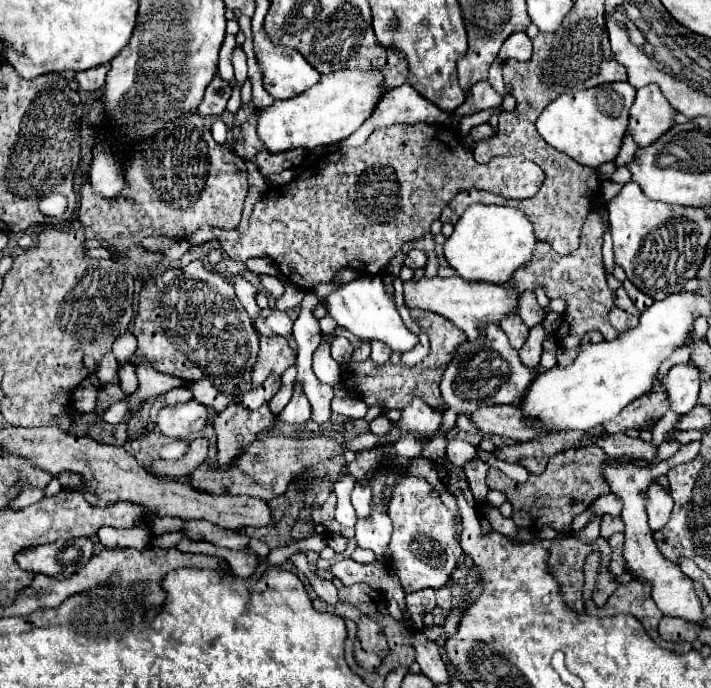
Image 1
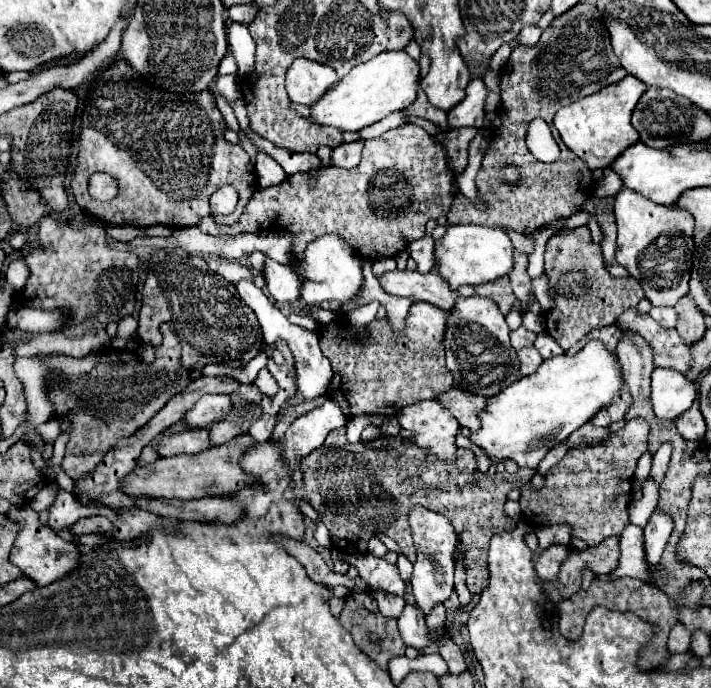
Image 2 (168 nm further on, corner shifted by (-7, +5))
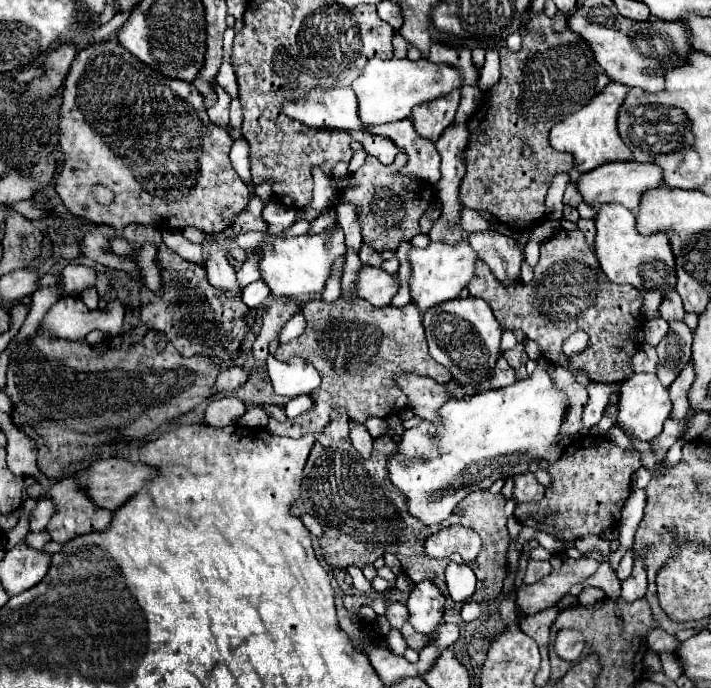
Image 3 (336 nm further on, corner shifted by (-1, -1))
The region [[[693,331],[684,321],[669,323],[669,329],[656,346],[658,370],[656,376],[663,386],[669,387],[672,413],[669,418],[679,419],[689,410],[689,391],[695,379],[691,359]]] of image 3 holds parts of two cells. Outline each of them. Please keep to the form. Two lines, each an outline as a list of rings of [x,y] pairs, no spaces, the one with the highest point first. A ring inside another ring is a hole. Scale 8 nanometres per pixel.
[[[684,321],[669,323],[666,336],[655,347],[659,358],[656,376],[663,386],[669,387],[682,367],[690,361],[692,343],[693,331]]]
[[[692,359],[682,367],[669,386],[669,396],[671,399],[672,413],[669,418],[679,419],[687,415],[689,410],[689,391],[695,379],[694,366]]]

